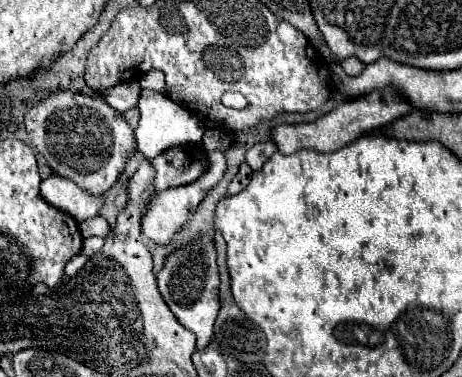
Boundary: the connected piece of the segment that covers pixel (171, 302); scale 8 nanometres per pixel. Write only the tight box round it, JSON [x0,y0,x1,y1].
[157,236,219,350]

